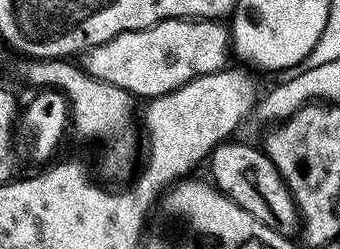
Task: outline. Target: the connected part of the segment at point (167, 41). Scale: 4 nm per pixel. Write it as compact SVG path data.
M170 18L148 30L113 36L113 40L86 51L85 69L97 80L113 84L136 99L150 100L195 77L217 73L228 65L227 54L229 58L229 30L222 21Z

